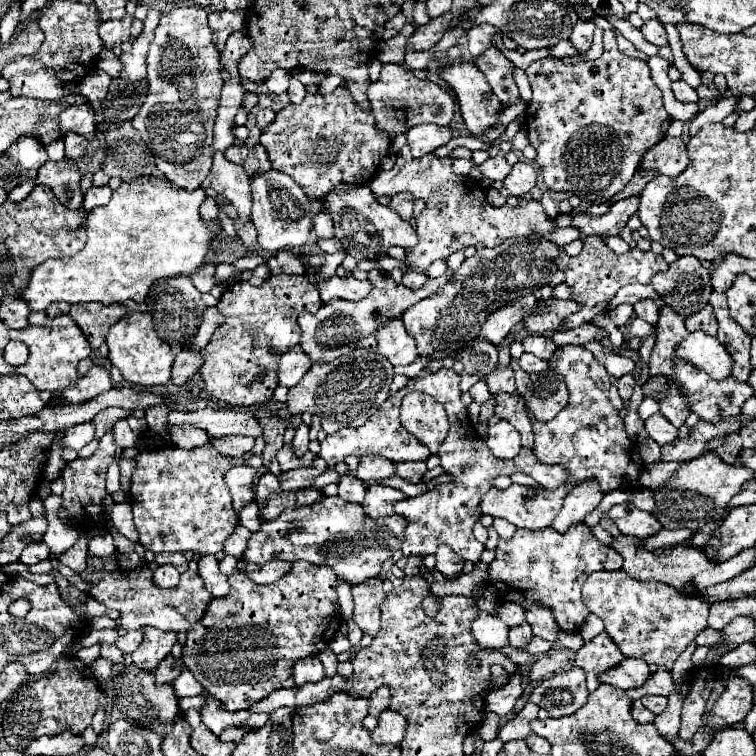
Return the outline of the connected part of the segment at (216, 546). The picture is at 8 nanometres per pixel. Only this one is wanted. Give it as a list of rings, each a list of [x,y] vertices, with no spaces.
[[[137,444],[141,454],[135,458],[137,466],[131,476],[131,506],[133,506],[133,522],[139,534],[139,544],[145,550],[155,554],[159,552],[195,552],[199,556],[217,554],[223,548],[223,542],[229,534],[233,534],[237,526],[237,516],[231,508],[231,494],[227,484],[223,482],[223,474],[231,468],[229,460],[223,458],[215,448],[197,448],[197,450],[181,450],[181,448],[161,448],[161,450],[145,450],[143,444]]]

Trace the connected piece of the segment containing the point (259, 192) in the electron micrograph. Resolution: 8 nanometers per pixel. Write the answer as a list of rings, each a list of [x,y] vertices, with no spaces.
[[[269,170],[263,174],[251,176],[251,192],[253,192],[253,212],[251,220],[259,232],[259,246],[269,254],[277,254],[277,250],[287,250],[301,246],[309,240],[311,232],[311,208],[307,194],[289,178],[285,172]]]

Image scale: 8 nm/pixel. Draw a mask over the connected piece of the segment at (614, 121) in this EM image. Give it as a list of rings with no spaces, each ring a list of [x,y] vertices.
[[[605,30],[603,44],[605,50],[597,60],[569,64],[561,58],[547,56],[535,60],[527,68],[533,100],[525,110],[525,122],[529,142],[537,150],[537,164],[543,180],[549,190],[571,192],[591,204],[609,204],[611,198],[621,192],[639,170],[645,150],[661,142],[669,126],[669,114],[663,108],[661,90],[653,84],[647,62],[619,52],[613,30]]]

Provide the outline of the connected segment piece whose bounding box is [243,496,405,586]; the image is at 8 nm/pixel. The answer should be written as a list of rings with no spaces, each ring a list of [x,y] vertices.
[[[323,496],[309,506],[285,510],[275,520],[265,520],[261,530],[251,534],[243,560],[257,564],[265,564],[269,560],[307,560],[317,566],[327,564],[333,568],[337,578],[355,586],[367,578],[379,576],[383,562],[401,548],[403,534],[405,518],[401,518],[401,514],[375,520],[365,514],[361,504],[345,502],[339,496]]]

